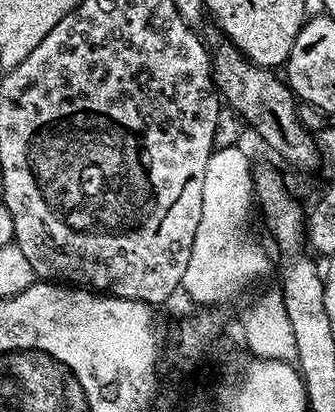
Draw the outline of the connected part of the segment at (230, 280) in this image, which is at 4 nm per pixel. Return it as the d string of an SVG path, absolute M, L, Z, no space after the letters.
M240 144L222 149L214 148L211 159L207 159L207 175L203 175L203 215L199 215L199 231L195 231L195 243L187 271L183 271L181 289L201 307L221 307L224 301L237 297L252 281L257 281L269 269L269 257L261 245L249 234L249 208L253 209L254 162L249 162Z

